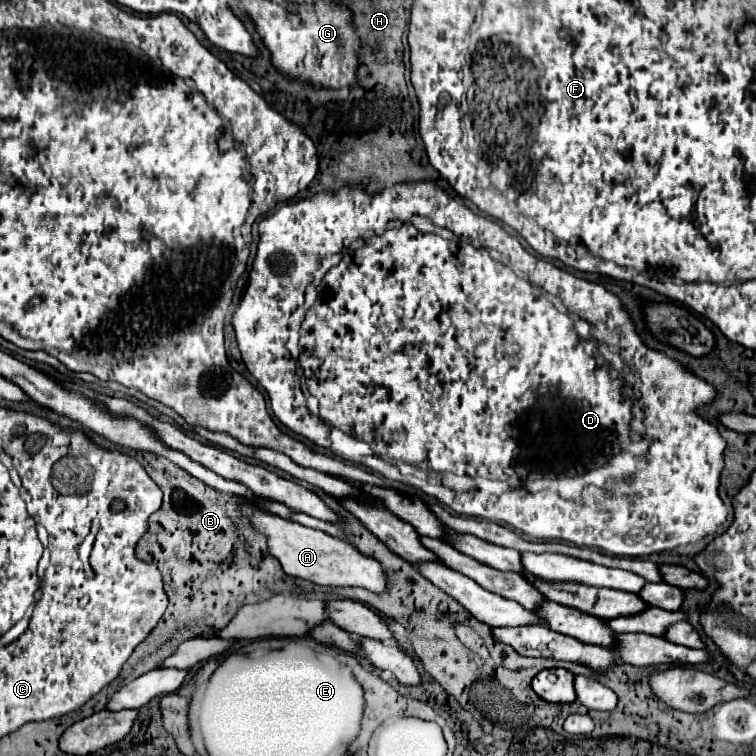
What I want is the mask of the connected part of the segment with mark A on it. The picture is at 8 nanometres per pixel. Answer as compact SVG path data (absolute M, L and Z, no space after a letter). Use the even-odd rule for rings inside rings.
M243 508L243 514L253 522L253 526L267 536L269 552L281 562L285 574L311 580L321 586L361 586L375 594L387 592L387 578L381 564L373 558L365 558L345 540L335 540L325 532L307 528L303 524L283 520L279 516L255 512L251 508Z

